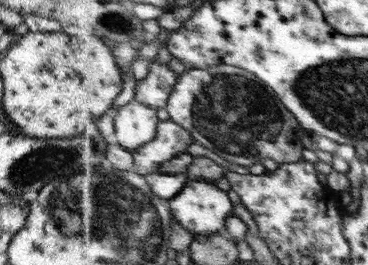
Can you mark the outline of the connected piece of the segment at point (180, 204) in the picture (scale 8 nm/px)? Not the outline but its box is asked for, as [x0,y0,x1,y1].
[169,180,235,235]

